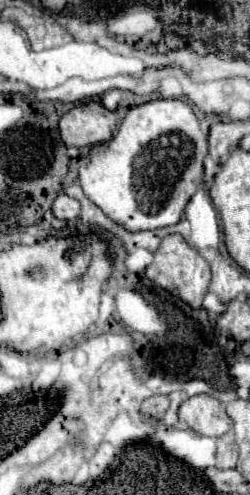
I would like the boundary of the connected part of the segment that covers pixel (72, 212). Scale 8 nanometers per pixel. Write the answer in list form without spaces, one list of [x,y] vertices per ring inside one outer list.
[[[58,194],[52,202],[52,212],[60,220],[76,220],[80,216],[80,204],[68,194]]]

